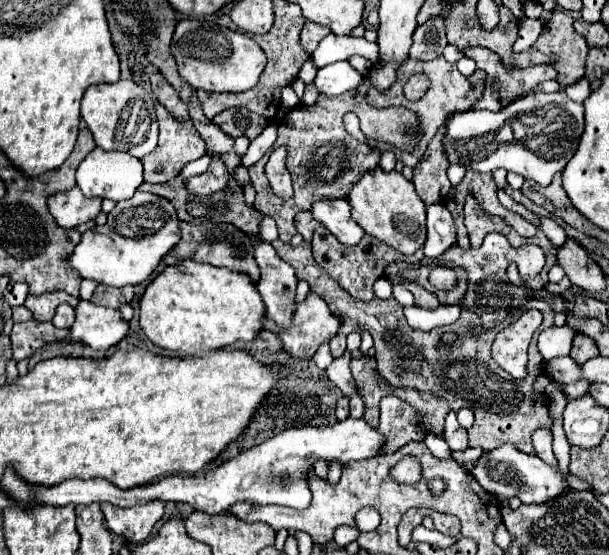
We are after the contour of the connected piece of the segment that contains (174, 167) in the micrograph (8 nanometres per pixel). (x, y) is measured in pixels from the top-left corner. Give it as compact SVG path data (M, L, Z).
M156 106L156 116L158 116L158 128L160 128L160 138L158 138L158 146L154 152L146 154L142 158L144 164L144 182L168 182L174 176L178 176L178 172L192 160L196 160L198 156L206 154L206 144L200 138L200 134L196 132L196 128L192 126L192 120L176 120L172 118L164 106Z

